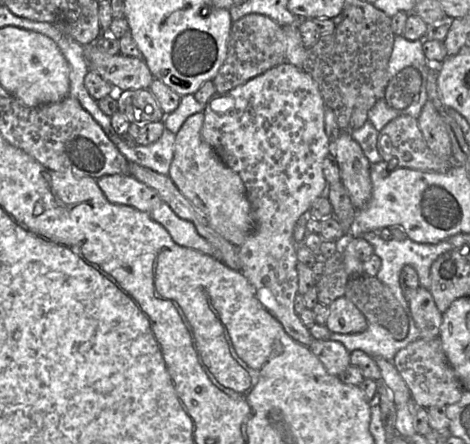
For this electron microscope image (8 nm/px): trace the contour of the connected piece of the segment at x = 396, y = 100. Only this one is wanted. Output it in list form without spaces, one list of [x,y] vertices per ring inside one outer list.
[[[406,67],[389,81],[384,98],[390,107],[405,109],[413,102],[421,85],[420,71],[415,67]]]

